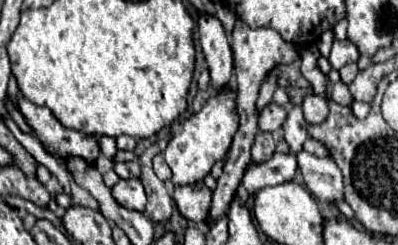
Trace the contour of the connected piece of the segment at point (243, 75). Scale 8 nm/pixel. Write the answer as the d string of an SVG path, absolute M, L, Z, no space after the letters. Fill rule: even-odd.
M237 19L235 23L235 29L231 33L231 49L233 49L233 57L235 57L235 65L233 65L233 73L235 73L235 81L237 81L237 91L239 91L239 97L237 97L237 111L239 111L239 117L241 117L241 123L239 123L239 129L233 137L233 143L231 143L231 149L227 153L227 159L225 159L225 167L223 167L223 175L217 179L217 187L213 191L213 201L211 201L211 207L209 207L209 213L207 213L207 223L215 223L221 215L225 215L227 207L231 205L233 197L235 197L235 191L239 187L239 181L243 177L243 169L247 169L247 165L251 163L251 145L253 145L253 139L255 135L259 133L259 127L257 127L257 117L259 117L259 111L255 107L255 101L259 97L259 89L261 89L261 83L265 81L265 77L269 75L269 71L277 65L289 65L293 63L297 57L299 57L299 51L293 43L287 43L279 37L279 33L275 33L275 29L269 29L269 27L259 27L259 29L251 29L247 23L243 23L241 19Z

